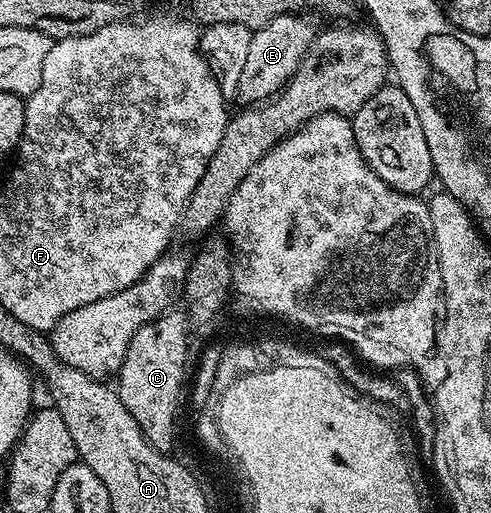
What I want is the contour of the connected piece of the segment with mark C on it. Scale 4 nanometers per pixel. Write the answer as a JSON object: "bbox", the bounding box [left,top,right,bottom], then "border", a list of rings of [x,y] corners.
{"bbox":[117,310,189,453],"border":[[[175,310],[164,311],[159,318],[141,325],[141,329],[133,333],[117,376],[117,390],[125,409],[133,413],[133,421],[137,421],[144,437],[164,453],[170,452],[175,443],[175,418],[179,415],[179,398],[189,372],[189,366],[184,362],[184,312]]]}

